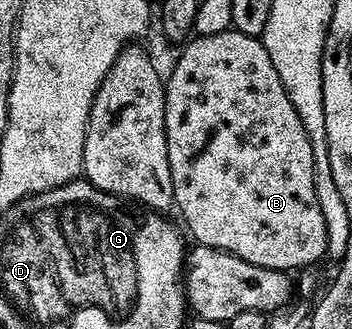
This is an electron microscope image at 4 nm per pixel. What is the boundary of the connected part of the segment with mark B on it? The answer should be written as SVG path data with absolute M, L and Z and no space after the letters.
M228 27L217 35L192 36L182 46L183 54L175 61L171 74L165 77L165 131L167 132L167 154L169 155L169 171L173 179L174 208L179 209L183 221L187 224L186 232L196 238L198 244L220 249L226 253L245 259L245 263L253 263L266 269L303 269L314 261L324 260L327 252L325 239L325 219L321 219L321 207L317 203L317 191L313 187L313 147L309 143L309 135L297 119L297 111L293 111L293 103L289 103L289 95L285 87L281 87L281 78L273 67L273 59L269 59L269 51L265 51L262 40L238 33Z

